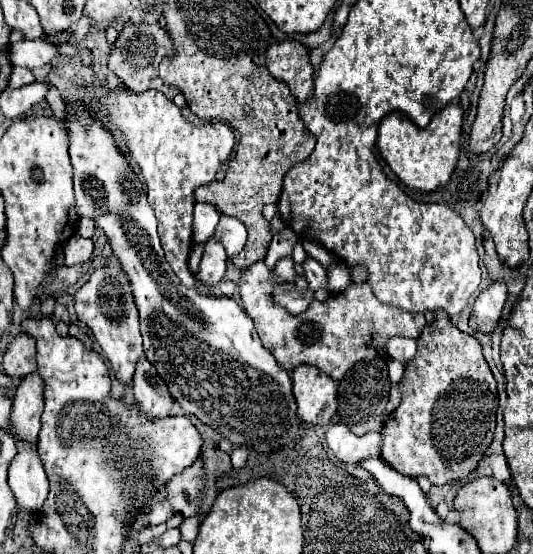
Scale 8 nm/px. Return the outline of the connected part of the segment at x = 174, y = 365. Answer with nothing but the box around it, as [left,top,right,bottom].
[65,98,299,452]

